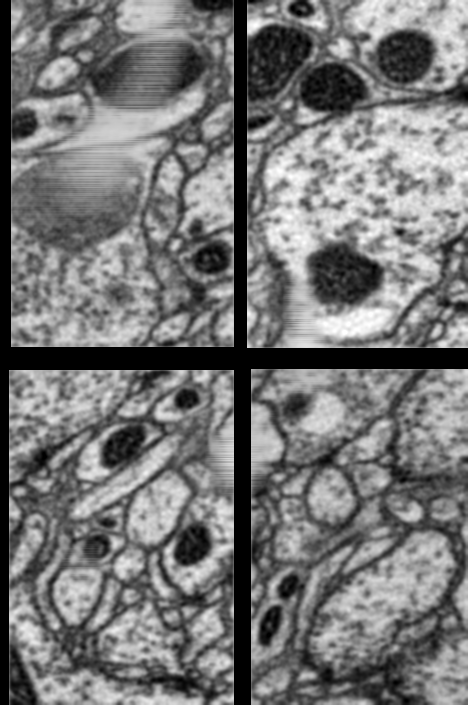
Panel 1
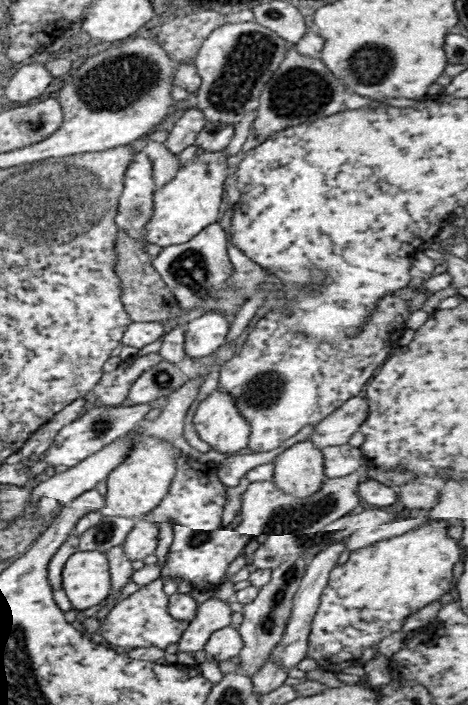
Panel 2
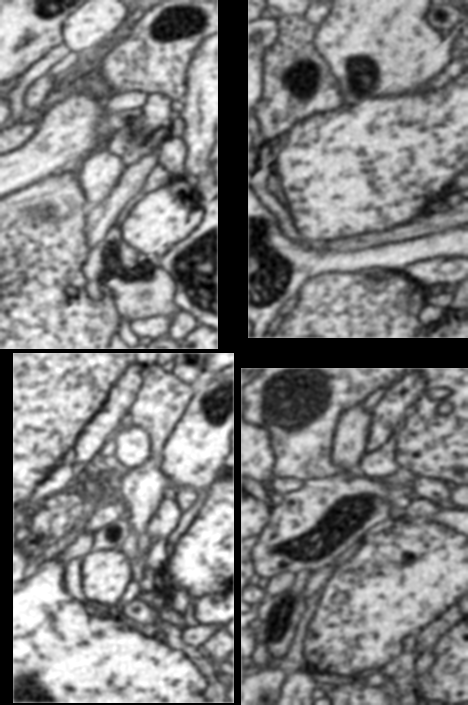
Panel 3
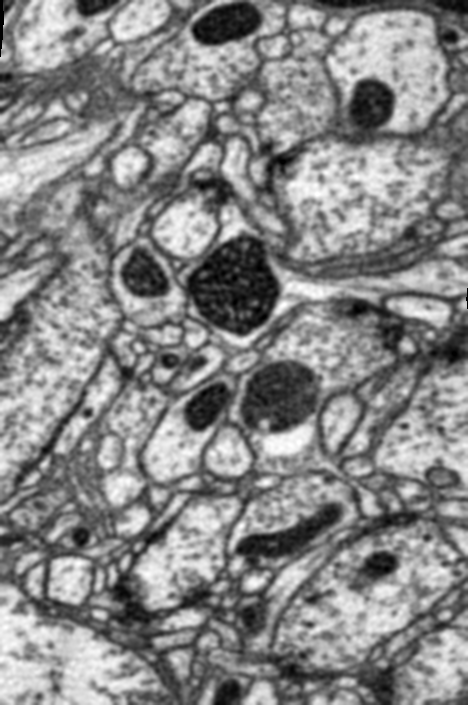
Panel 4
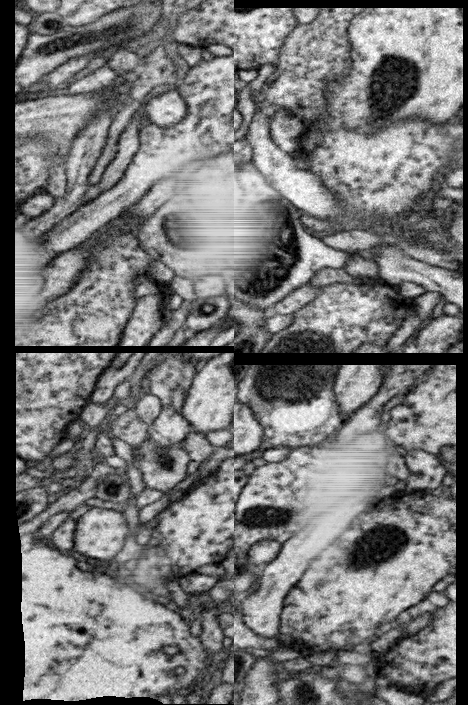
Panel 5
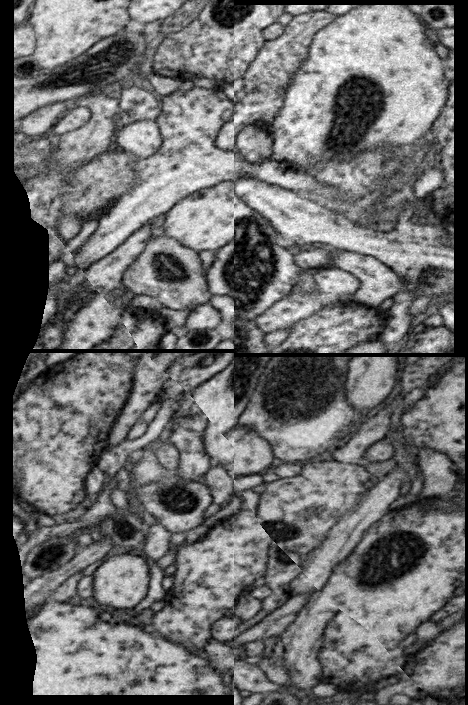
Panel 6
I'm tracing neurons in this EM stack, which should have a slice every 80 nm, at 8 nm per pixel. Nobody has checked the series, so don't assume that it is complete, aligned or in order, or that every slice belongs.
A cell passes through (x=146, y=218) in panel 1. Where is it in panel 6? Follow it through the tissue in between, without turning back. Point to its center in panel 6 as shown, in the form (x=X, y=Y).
(x=142, y=138)

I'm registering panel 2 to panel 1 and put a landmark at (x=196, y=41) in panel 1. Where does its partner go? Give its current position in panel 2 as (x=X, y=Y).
(x=170, y=46)

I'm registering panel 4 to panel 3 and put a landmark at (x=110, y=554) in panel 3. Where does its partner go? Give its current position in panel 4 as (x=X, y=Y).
(x=77, y=557)

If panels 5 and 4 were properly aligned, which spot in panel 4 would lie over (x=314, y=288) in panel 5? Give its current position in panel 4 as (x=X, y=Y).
(x=294, y=319)

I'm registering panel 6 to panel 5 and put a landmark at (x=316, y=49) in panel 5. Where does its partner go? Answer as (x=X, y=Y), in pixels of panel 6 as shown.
(x=281, y=68)

